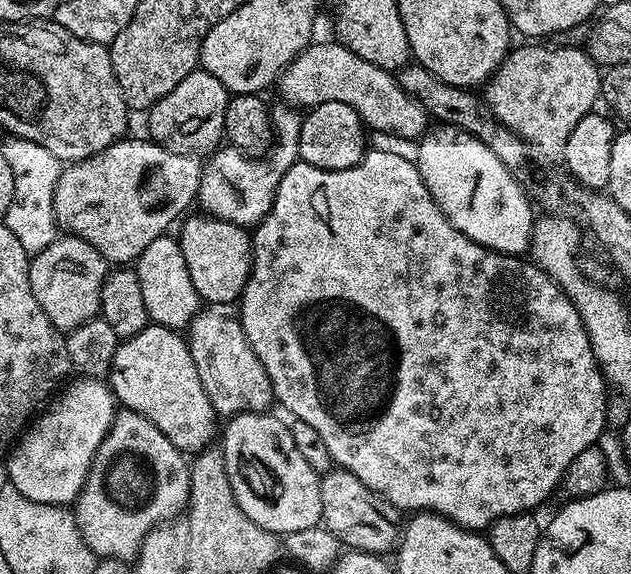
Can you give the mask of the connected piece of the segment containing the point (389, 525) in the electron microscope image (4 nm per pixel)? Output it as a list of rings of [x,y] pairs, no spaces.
[[[332,469],[319,480],[321,489],[322,526],[338,537],[344,548],[367,551],[371,555],[386,556],[396,550],[401,534],[401,512],[385,497],[381,497],[365,481],[353,477],[353,473]]]

